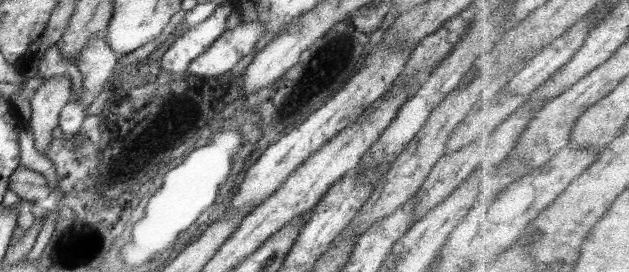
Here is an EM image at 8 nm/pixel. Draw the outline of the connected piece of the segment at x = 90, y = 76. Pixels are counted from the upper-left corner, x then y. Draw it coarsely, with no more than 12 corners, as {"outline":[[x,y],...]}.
{"outline":[[107,29],[79,54],[77,69],[89,106],[120,60],[106,44]]}

